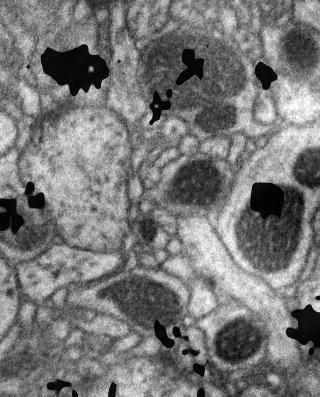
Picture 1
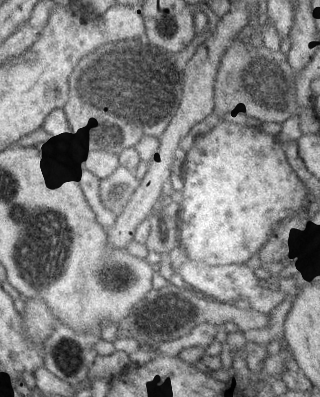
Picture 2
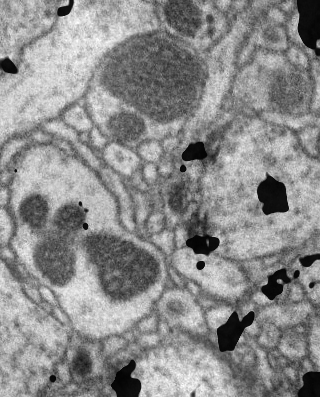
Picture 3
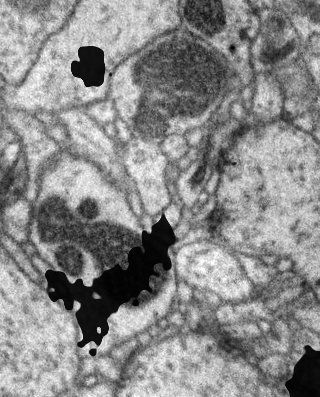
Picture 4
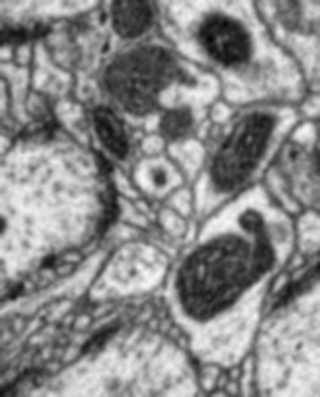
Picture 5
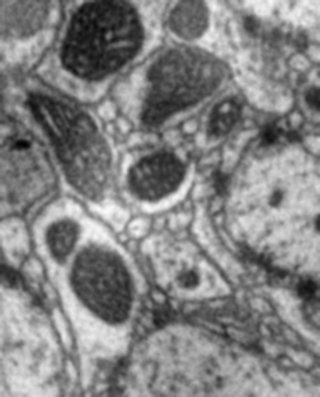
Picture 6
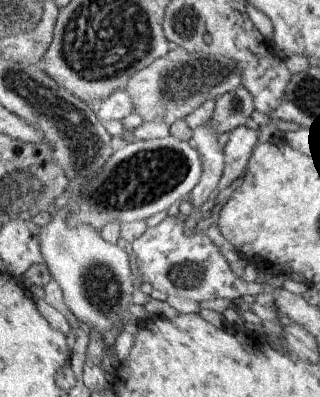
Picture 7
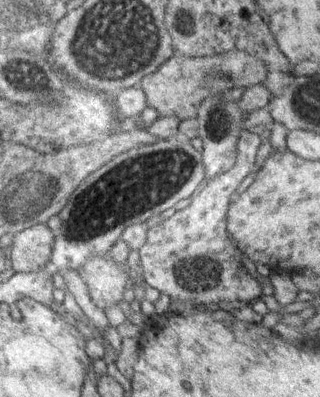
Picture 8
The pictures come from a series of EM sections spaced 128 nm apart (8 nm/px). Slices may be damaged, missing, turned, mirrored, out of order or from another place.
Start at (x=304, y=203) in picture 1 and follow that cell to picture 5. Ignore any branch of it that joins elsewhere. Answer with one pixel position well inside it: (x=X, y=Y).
(x=214, y=291)

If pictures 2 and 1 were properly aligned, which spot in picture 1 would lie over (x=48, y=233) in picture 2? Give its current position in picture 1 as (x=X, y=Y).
(x=259, y=223)

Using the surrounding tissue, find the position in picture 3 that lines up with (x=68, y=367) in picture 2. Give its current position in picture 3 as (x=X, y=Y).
(x=79, y=358)

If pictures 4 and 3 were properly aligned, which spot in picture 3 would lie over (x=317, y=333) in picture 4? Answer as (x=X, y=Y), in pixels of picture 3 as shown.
(x=307, y=333)

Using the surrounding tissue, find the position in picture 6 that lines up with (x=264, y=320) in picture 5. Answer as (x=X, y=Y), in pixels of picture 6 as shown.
(x=55, y=320)

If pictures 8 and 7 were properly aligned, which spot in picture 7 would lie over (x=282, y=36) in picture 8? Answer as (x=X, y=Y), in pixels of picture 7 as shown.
(x=273, y=34)

